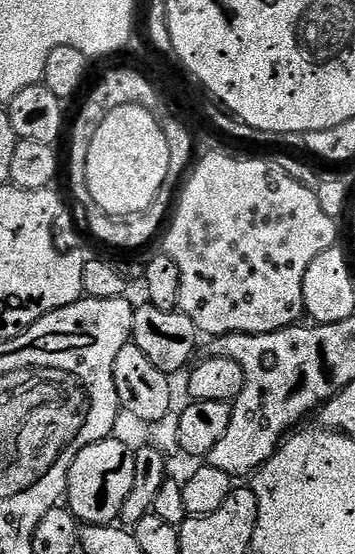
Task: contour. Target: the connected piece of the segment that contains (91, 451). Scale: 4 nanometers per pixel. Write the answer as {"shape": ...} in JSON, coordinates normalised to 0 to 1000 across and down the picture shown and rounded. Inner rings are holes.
{"shape":[[[299,792],[256,800],[223,814],[211,836],[200,836],[194,870],[183,881],[189,915],[220,942],[242,948],[313,948],[338,935],[358,892],[380,872],[380,818],[332,792]]]}

